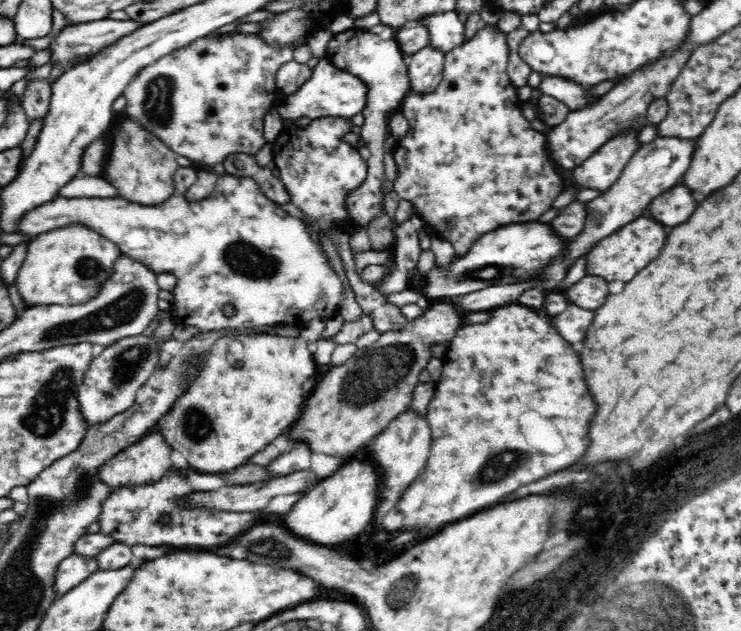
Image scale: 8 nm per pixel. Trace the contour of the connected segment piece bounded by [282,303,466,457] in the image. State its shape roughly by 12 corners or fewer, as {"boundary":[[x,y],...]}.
{"boundary":[[431,304],[317,378],[282,440],[359,455],[466,312]]}

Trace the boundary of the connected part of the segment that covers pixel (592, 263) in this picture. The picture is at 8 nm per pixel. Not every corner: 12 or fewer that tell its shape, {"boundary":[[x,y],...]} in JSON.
{"boundary":[[647,213],[598,241],[586,274],[630,282],[666,240]]}

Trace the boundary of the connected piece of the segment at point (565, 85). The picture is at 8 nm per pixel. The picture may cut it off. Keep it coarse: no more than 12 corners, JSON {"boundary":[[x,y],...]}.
{"boundary":[[544,76],[543,96],[575,111],[596,102],[592,86],[559,76]]}

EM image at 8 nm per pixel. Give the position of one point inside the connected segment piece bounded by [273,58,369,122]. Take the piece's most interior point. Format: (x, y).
(330, 92)

